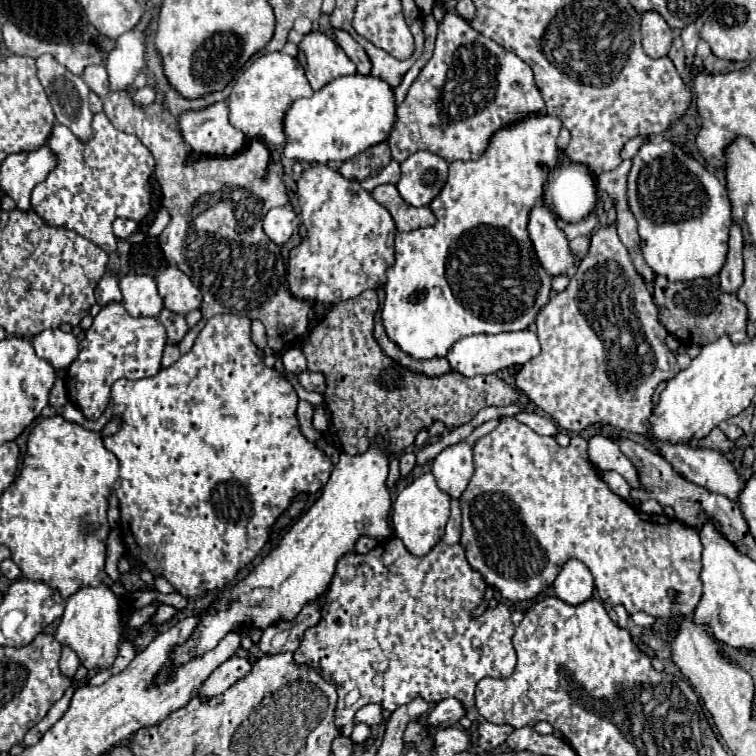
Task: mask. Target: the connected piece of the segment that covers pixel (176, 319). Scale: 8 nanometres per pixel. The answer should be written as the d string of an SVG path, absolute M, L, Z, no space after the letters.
M166 308L160 312L160 322L166 328L168 344L178 344L184 338L184 334L188 332L188 324L186 324L184 316L174 314L174 312L166 310Z

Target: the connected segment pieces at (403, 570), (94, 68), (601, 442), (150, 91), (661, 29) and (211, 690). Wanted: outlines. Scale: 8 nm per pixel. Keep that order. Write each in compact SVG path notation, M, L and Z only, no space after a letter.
M392 536L368 554L344 554L336 564L320 624L306 630L302 644L294 652L294 662L298 666L316 670L326 682L336 686L338 704L334 714L338 732L350 736L354 714L366 704L380 704L384 710L394 712L398 706L422 696L430 704L438 704L444 698L458 698L466 708L472 708L474 688L482 678L508 678L516 666L510 610L504 604L498 604L496 608L486 610L480 618L470 616L470 612L482 602L484 590L484 578L468 564L460 544L448 546L440 542L430 554L418 558L404 548L400 538Z
M98 64L86 66L82 78L84 78L84 82L90 86L90 90L94 90L100 98L104 98L104 96L110 92L108 74L106 74L106 68L104 68L104 66L98 66Z
M600 434L590 436L590 440L588 440L588 456L590 456L590 462L596 464L600 470L616 470L618 474L622 474L628 480L628 484L632 488L640 488L636 468L620 452L614 438L600 436Z
M150 86L138 90L138 92L132 96L132 100L134 100L136 106L148 106L148 104L154 102L154 98L156 98L156 92L154 92L154 88L150 88Z
M656 12L642 14L642 44L650 58L662 58L672 46L672 28Z
M232 656L226 662L222 662L210 676L208 680L202 684L200 688L200 696L202 698L214 698L218 694L222 694L224 690L228 690L236 680L244 678L248 672L252 670L252 662L248 658L240 658L240 656Z

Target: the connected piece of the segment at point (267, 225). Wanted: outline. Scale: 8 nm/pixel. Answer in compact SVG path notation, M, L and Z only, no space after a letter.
M290 204L272 208L272 210L264 216L264 232L266 232L266 236L268 236L272 242L276 242L278 246L282 246L282 244L296 232L298 226L300 226L300 220L298 220L298 216L294 214L294 210L292 210Z

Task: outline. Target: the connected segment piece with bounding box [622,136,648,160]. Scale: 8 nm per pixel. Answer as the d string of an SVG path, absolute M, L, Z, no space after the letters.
M636 136L636 138L628 140L626 146L624 146L624 150L622 150L622 158L624 158L624 160L634 158L634 156L638 154L638 150L640 150L640 146L642 146L644 142L648 142L648 136Z

